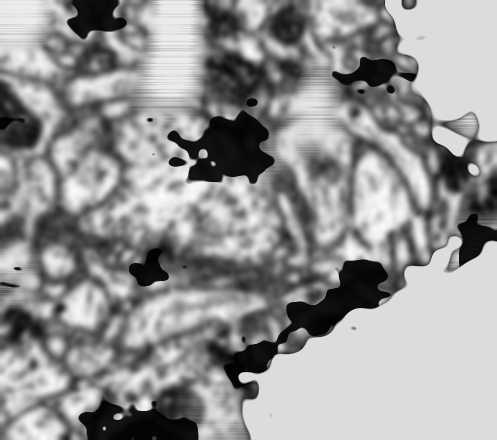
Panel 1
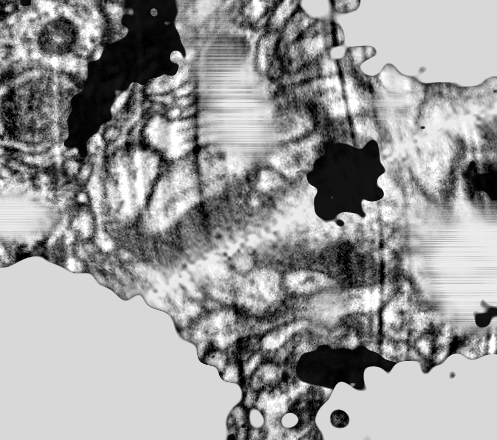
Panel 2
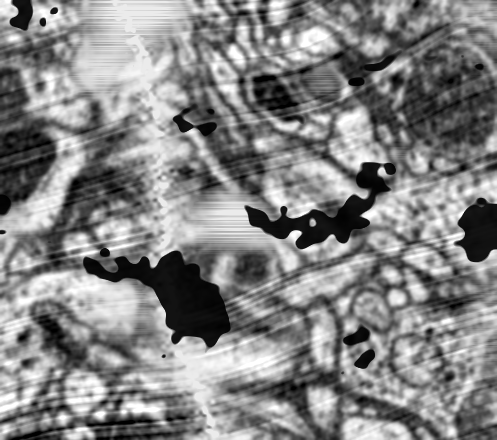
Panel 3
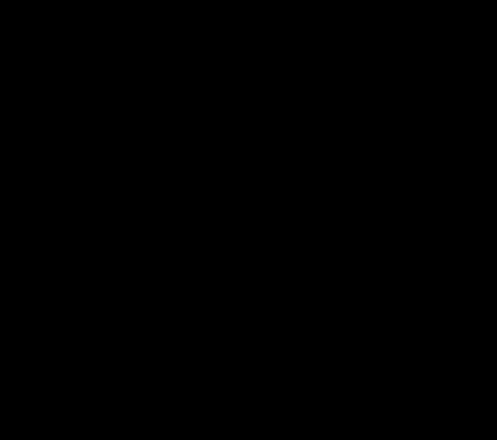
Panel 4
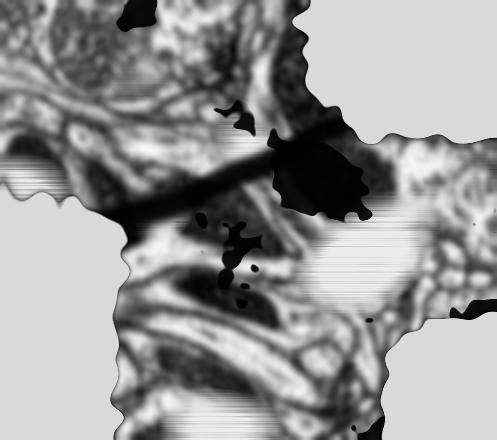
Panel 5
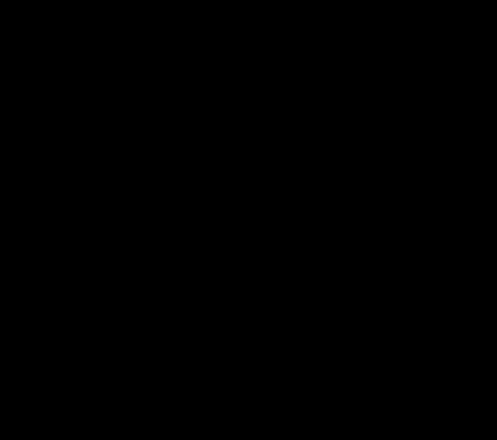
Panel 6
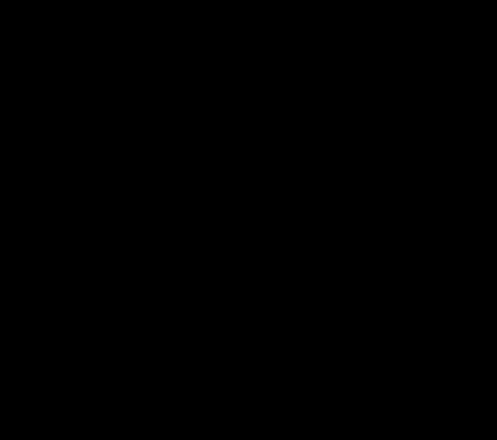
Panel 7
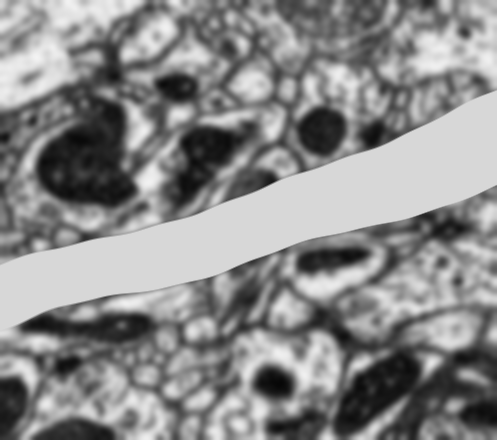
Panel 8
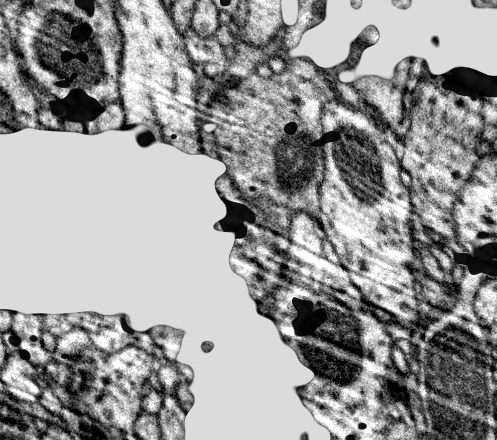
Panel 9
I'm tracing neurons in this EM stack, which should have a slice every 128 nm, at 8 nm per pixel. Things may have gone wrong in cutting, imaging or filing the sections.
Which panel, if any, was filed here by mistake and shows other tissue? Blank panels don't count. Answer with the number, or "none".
9

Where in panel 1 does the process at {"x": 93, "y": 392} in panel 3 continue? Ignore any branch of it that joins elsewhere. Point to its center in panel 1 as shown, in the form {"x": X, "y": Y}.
{"x": 37, "y": 429}

